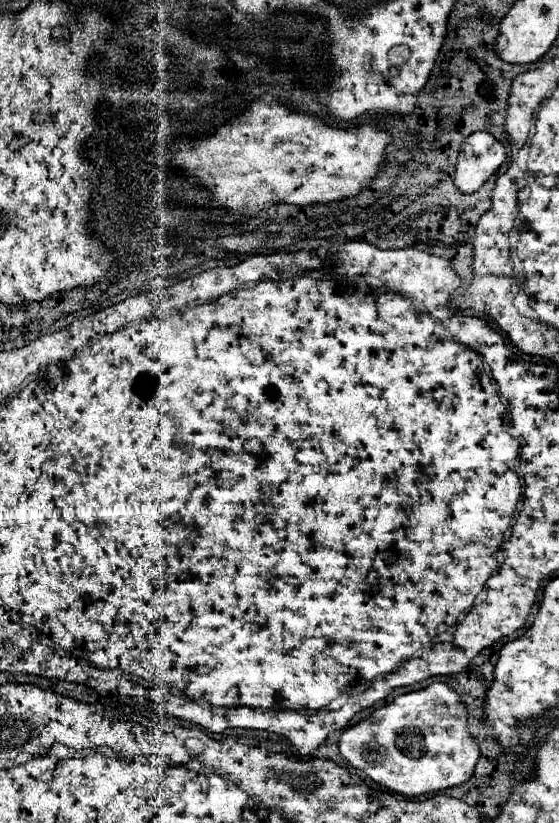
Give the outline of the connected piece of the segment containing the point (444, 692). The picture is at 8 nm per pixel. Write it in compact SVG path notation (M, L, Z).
M430 684L422 690L396 696L392 704L386 704L384 708L376 710L376 720L366 718L358 722L356 726L346 728L340 736L338 748L342 758L350 766L364 770L374 782L390 788L396 794L420 796L420 794L440 792L440 790L468 782L474 772L476 760L480 756L476 742L468 734L466 718L468 718L468 712L454 690L450 690L446 684Z

